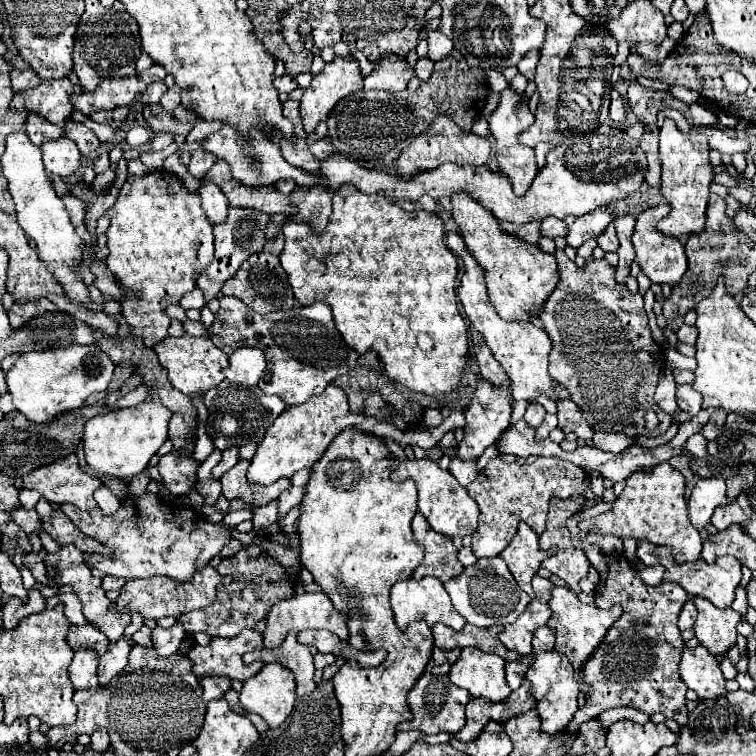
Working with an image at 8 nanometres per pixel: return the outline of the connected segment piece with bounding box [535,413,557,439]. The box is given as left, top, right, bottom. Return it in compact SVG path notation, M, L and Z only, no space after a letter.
M547 413L547 415L545 415L545 421L537 427L535 437L539 437L539 439L547 439L547 437L549 437L549 433L551 433L555 427L557 427L557 417Z

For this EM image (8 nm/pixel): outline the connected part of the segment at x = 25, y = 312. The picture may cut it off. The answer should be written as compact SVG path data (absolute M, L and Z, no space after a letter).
M39 299L39 301L31 301L25 305L15 303L13 309L9 311L9 319L11 319L11 327L13 329L21 329L23 325L27 325L29 319L45 313L45 311L57 311L57 307L49 301L49 299Z

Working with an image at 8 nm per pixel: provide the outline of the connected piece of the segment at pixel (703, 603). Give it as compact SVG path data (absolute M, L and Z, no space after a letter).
M695 597L693 601L699 611L693 627L695 637L713 657L725 657L727 651L735 645L735 627L741 621L741 615L733 609L719 609L701 597Z

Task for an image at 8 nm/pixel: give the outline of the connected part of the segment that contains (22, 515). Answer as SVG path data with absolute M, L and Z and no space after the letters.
M17 509L11 513L13 521L27 533L31 545L33 545L33 553L39 553L41 551L41 541L39 541L39 533L41 533L41 521L39 521L39 515L35 509Z

